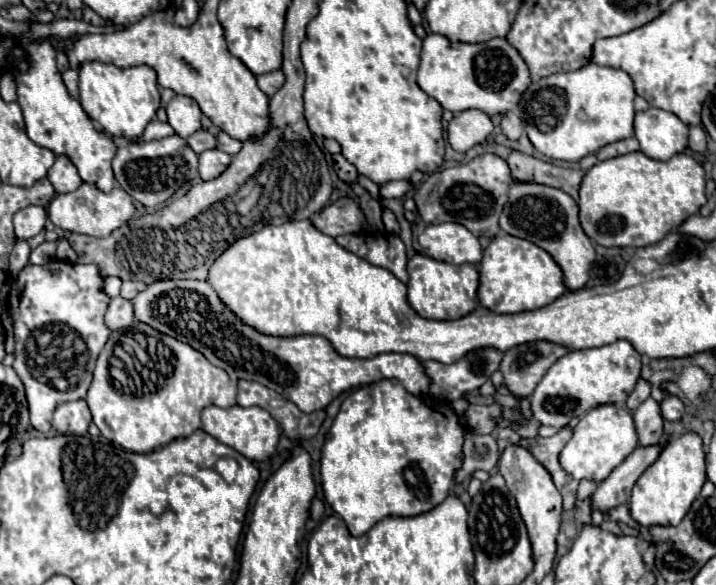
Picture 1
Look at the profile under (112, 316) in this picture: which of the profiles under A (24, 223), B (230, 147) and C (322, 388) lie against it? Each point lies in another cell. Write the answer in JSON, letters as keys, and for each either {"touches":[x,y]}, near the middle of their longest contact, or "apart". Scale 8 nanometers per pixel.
{"A":"apart","B":"apart","C":{"touches":[132,310]}}

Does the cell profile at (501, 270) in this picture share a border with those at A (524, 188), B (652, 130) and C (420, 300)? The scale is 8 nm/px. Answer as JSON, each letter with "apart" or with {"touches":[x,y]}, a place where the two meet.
{"A":{"touches":[545,251]},"B":"apart","C":{"touches":[479,285]}}

